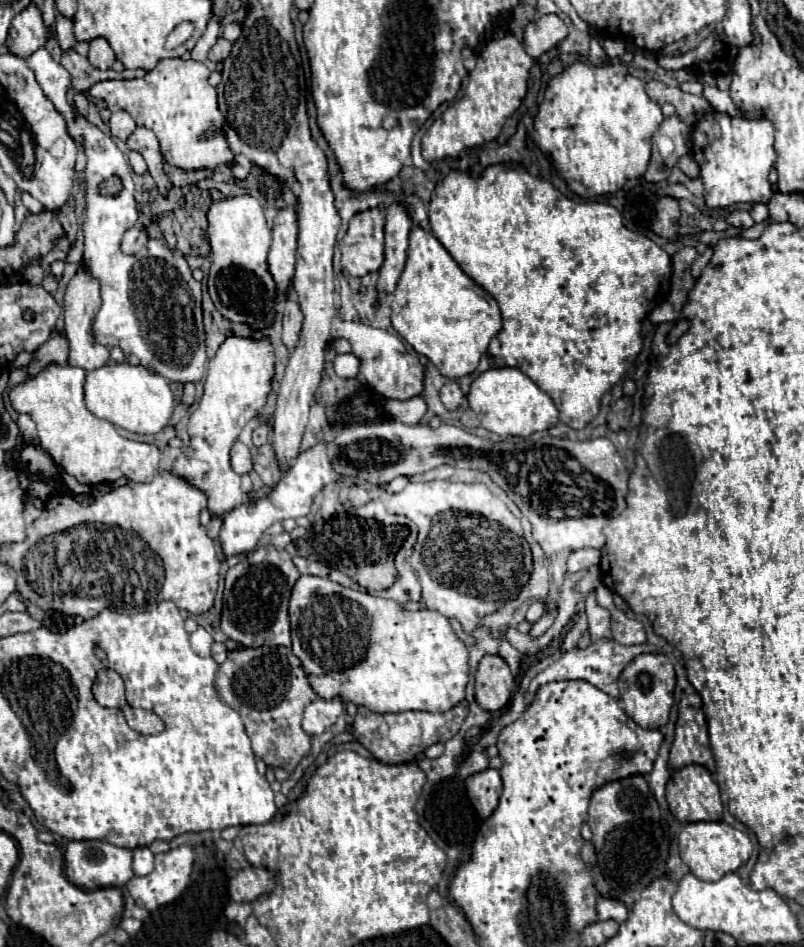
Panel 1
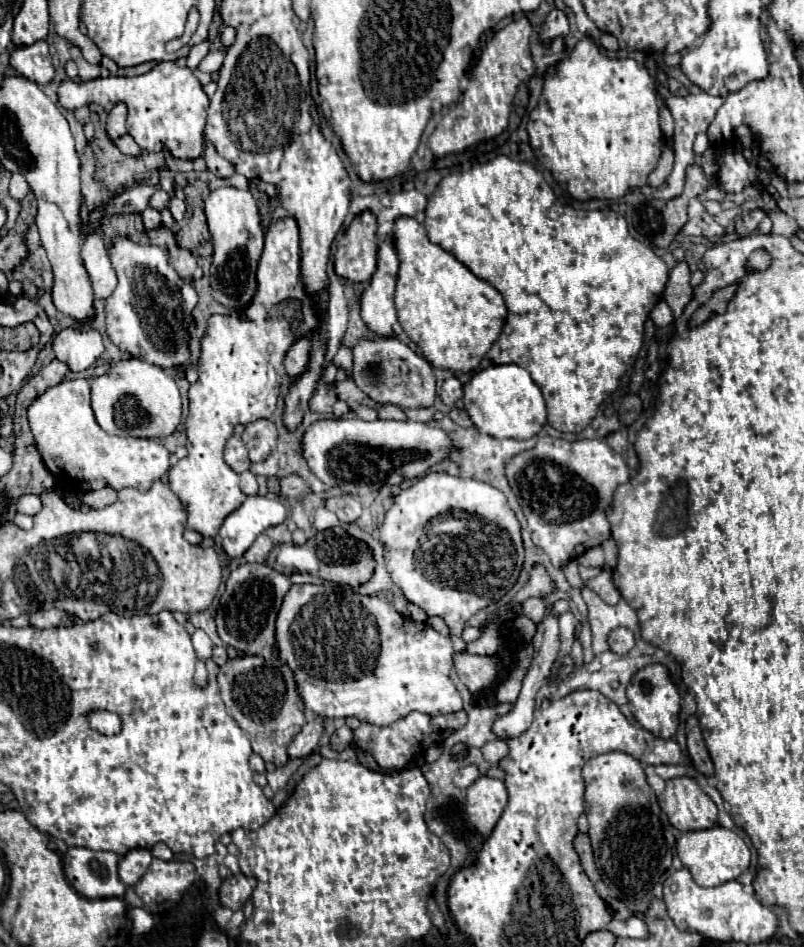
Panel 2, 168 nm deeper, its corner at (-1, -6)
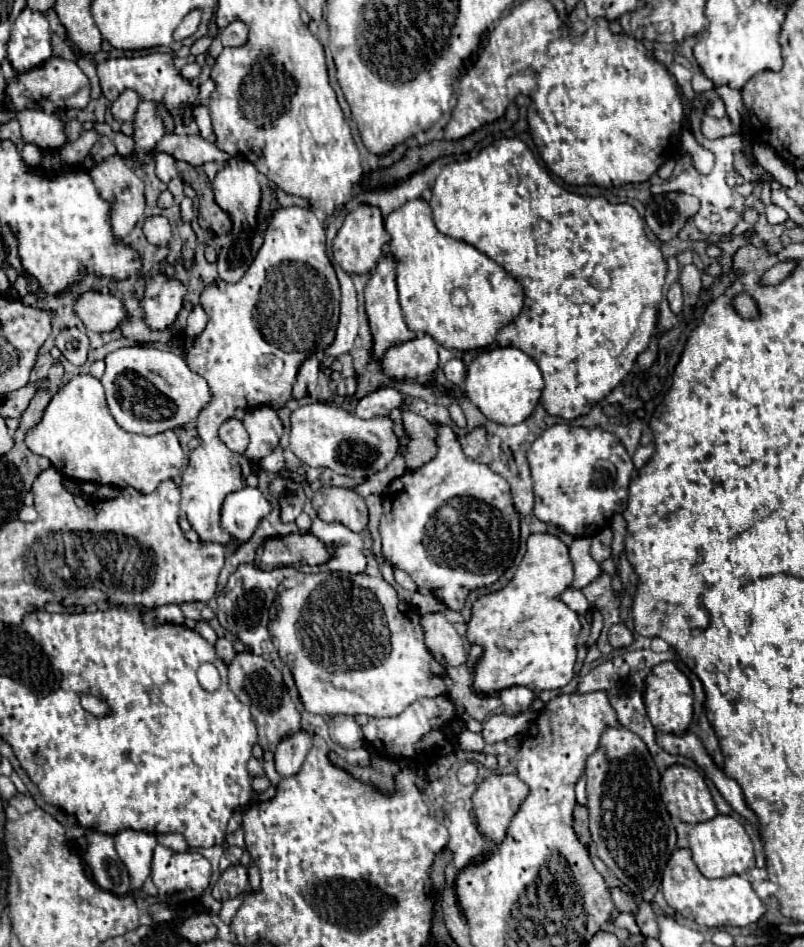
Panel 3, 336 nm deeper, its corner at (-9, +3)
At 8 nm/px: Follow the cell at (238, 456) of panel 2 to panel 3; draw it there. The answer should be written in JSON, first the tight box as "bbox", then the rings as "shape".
{"bbox":[219,419,249,455],"shape":[[[227,419],[221,427],[219,427],[219,439],[233,451],[239,455],[245,455],[247,445],[249,445],[249,435],[243,427],[243,423],[239,419]]]}

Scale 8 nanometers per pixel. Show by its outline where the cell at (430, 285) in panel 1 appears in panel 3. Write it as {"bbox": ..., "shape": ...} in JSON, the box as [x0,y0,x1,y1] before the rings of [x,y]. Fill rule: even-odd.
{"bbox":[385,199,523,351],"shape":[[[423,199],[407,201],[389,213],[385,229],[391,235],[385,251],[397,261],[399,303],[411,331],[431,335],[445,349],[477,351],[489,347],[499,329],[519,315],[523,307],[521,285],[501,265],[469,243],[439,233],[431,207]],[[455,287],[467,293],[467,307],[451,305],[451,291]]]}

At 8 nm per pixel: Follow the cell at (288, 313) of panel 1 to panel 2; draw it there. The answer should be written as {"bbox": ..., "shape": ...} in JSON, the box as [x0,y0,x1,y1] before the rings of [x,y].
{"bbox":[285,338,311,378],"shape":[[[301,338],[297,340],[291,350],[285,356],[285,372],[291,378],[301,376],[307,370],[309,364],[309,356],[311,356],[311,338]]]}

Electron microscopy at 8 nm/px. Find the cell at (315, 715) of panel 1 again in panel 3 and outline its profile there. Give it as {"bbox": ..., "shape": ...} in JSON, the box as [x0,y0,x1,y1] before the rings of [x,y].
{"bbox":[275,731,313,777],"shape":[[[297,731],[291,737],[285,737],[275,751],[275,769],[281,777],[293,777],[299,773],[309,749],[313,747],[311,731]]]}

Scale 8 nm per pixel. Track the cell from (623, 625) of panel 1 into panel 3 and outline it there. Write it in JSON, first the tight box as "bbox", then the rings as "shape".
{"bbox":[609,623,633,649],"shape":[[[617,623],[609,629],[609,643],[615,649],[627,649],[633,643],[633,633],[627,629],[625,623]]]}

